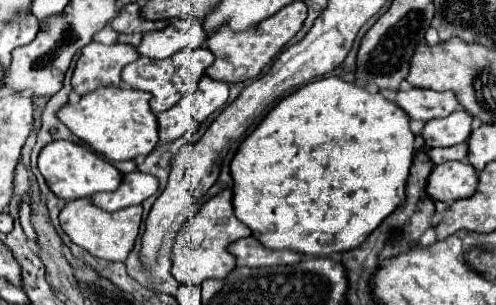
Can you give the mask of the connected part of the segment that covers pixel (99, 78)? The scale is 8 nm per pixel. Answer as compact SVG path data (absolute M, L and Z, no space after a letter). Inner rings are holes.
M93 41L85 45L71 77L73 91L83 97L99 87L121 87L121 69L137 57L137 49L125 43L103 45Z

